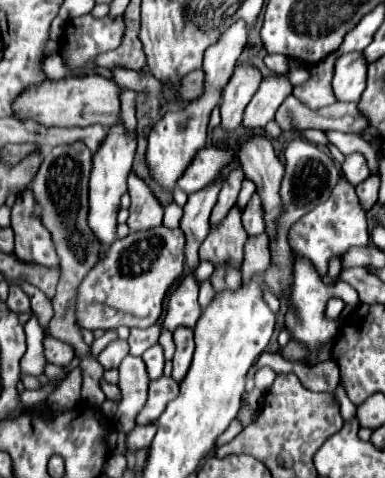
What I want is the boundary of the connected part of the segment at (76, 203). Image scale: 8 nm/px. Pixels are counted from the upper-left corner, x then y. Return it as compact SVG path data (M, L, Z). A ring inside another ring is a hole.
M82 141L56 145L44 155L42 165L40 165L40 169L38 169L38 173L36 173L34 181L32 181L32 191L34 191L34 197L36 197L38 205L42 207L40 219L42 219L44 227L52 233L52 239L56 243L56 253L60 257L60 267L62 267L60 283L58 283L56 295L52 299L54 315L52 315L50 323L46 325L44 335L60 339L60 341L66 341L66 343L70 343L76 349L76 355L82 359L82 373L84 373L82 399L90 407L100 407L106 401L106 395L104 395L102 387L100 387L100 381L102 381L102 375L104 375L104 367L96 359L90 357L90 347L82 341L80 327L76 325L74 307L72 307L74 305L76 287L80 285L84 275L96 265L98 251L102 249L102 245L92 235L92 231L90 231L90 227L86 223L90 169L92 169L92 153Z

